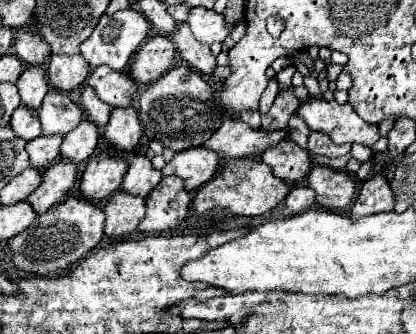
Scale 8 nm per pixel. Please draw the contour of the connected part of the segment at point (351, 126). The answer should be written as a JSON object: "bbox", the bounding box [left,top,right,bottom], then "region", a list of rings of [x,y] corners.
{"bbox":[297,96,379,146],"region":[[[311,96],[299,106],[297,114],[303,118],[309,130],[327,134],[335,144],[371,146],[379,140],[379,128],[361,120],[351,104]]]}

